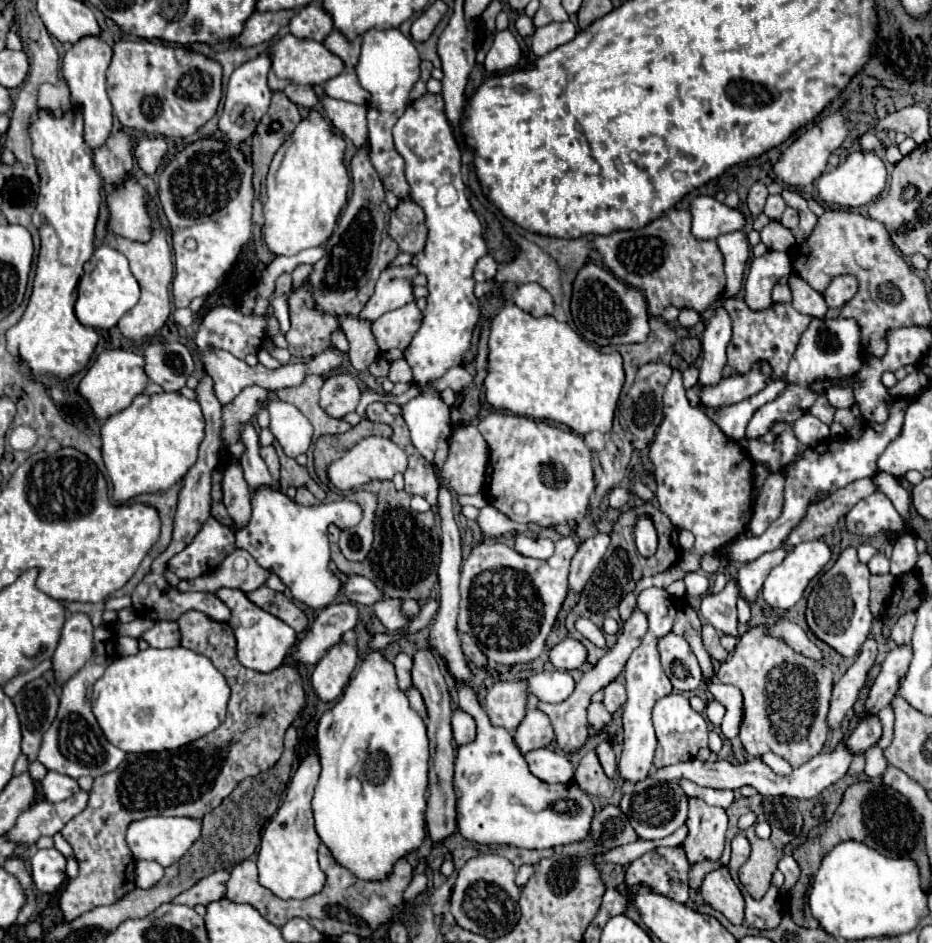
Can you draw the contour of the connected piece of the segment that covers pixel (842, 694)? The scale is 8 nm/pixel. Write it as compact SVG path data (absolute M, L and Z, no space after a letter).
M868 637L866 643L862 645L860 655L854 661L854 665L834 685L832 697L830 697L830 711L828 711L828 717L826 717L826 723L828 723L830 729L838 729L842 725L846 713L856 703L858 691L864 687L868 669L874 665L876 655L878 655L878 645L876 645L876 641L872 637Z

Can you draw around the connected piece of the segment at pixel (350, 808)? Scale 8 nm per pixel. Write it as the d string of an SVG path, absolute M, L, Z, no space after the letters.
M370 651L356 675L344 689L342 699L326 711L316 729L316 751L322 773L312 799L316 833L332 851L342 867L348 867L358 879L384 879L392 873L396 859L418 849L426 835L426 787L428 787L428 737L426 725L408 705L408 697L396 683L392 663L380 653Z

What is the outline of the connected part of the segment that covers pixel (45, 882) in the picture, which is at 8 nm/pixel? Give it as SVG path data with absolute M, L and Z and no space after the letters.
M36 849L30 857L32 879L42 893L54 893L66 879L66 857L58 849Z

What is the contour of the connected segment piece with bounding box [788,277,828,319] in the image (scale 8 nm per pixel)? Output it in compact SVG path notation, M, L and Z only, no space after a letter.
M790 277L790 289L792 289L792 305L796 311L812 315L822 319L828 311L828 305L820 293L816 293L806 281L800 277Z

